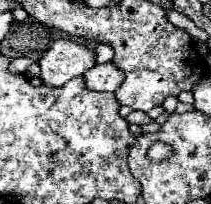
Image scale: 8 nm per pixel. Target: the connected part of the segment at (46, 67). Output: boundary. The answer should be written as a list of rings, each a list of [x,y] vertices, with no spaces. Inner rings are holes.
[[[62,38],[40,58],[40,78],[48,86],[64,86],[70,78],[82,76],[96,64],[96,54],[84,44]]]

